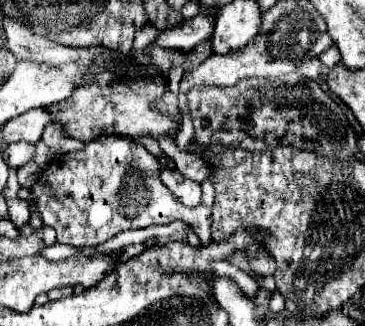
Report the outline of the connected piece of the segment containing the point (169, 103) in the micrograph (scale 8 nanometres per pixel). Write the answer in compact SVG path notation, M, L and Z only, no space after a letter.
M167 87L165 89L165 95L155 103L155 105L159 105L159 109L163 109L165 113L169 113L169 117L175 117L175 119L179 119L179 107L177 107L177 95L175 93L171 93L171 89Z

